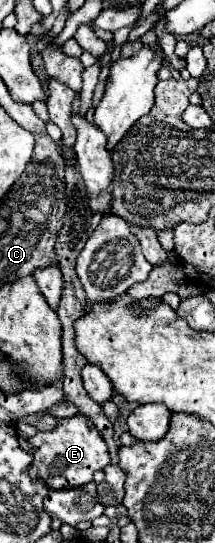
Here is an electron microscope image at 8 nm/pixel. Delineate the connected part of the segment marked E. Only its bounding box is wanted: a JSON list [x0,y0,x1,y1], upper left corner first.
[30,414,110,490]

